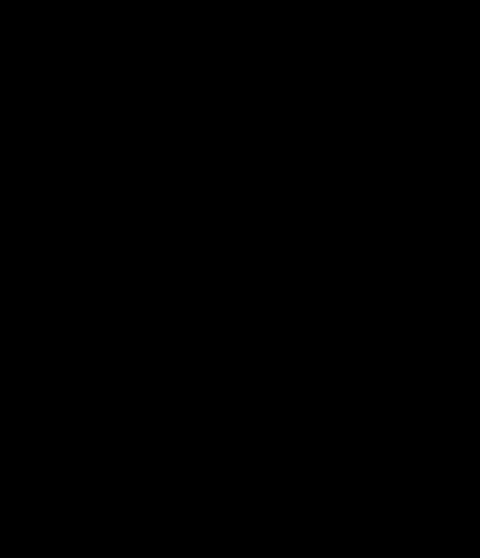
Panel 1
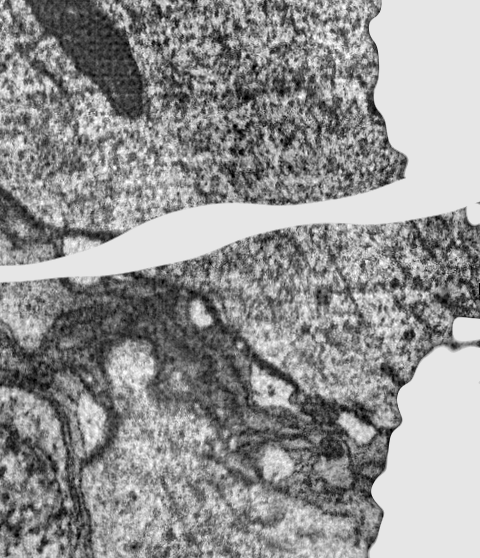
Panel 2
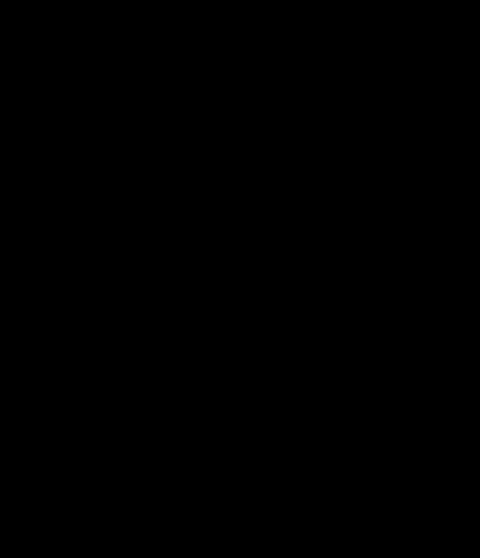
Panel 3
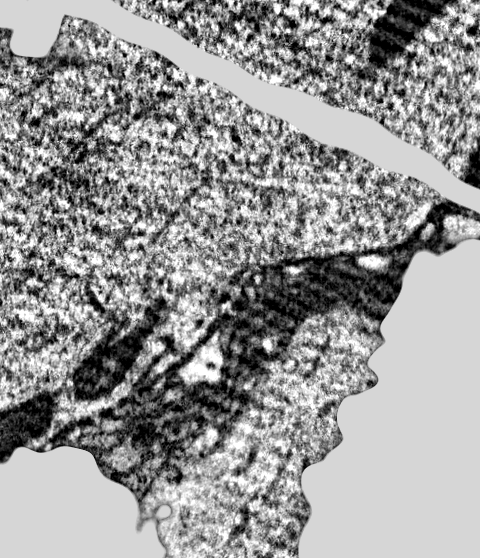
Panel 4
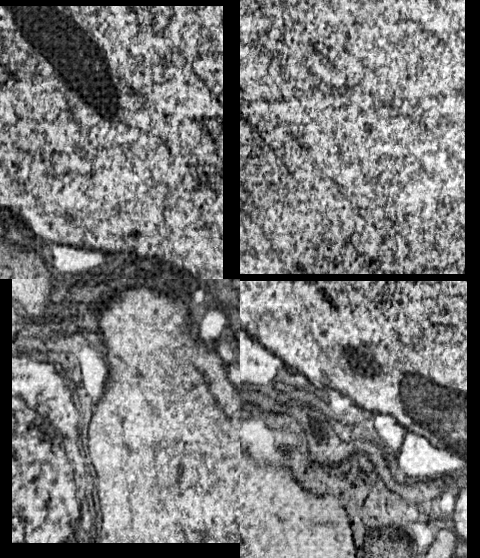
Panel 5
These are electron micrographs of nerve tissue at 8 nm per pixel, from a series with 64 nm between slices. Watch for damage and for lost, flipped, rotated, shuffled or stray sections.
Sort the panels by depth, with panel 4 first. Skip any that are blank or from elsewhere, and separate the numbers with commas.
4, 5, 2

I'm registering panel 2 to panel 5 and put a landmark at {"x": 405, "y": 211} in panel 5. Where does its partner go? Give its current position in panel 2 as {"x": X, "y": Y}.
{"x": 425, "y": 240}

